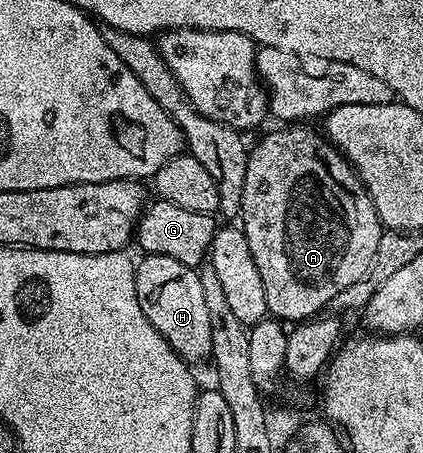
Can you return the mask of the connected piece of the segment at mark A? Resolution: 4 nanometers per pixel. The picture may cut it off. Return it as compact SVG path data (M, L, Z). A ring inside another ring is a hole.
M287 124L283 130L275 130L267 134L256 146L250 147L245 168L245 192L241 192L241 229L245 232L245 240L249 240L249 252L253 252L253 264L257 264L257 272L261 272L261 280L265 284L265 300L268 311L274 317L287 324L298 324L304 320L310 320L320 312L330 307L333 296L337 292L345 292L349 284L357 284L365 272L373 264L373 256L377 256L377 244L381 244L381 236L385 233L385 227L379 218L377 208L373 204L367 187L363 185L354 166L343 154L339 152L318 130L310 130L307 124Z

